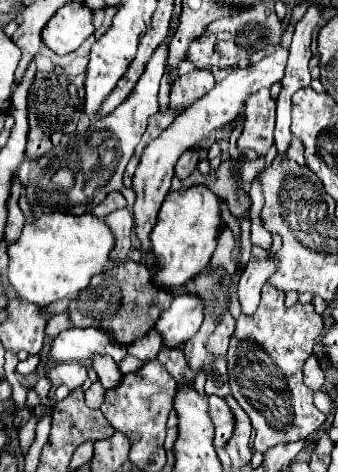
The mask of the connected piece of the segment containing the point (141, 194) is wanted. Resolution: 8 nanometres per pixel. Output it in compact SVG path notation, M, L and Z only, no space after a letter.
M276 46L276 52L272 56L264 56L258 64L250 64L248 68L240 70L236 68L226 80L218 82L210 94L206 94L204 98L200 98L198 102L194 102L194 106L186 108L180 116L176 116L176 120L154 140L146 146L142 160L136 168L134 174L134 192L136 192L136 204L134 204L134 218L136 218L136 234L142 242L142 252L144 252L144 264L152 266L152 254L150 254L150 240L148 234L152 230L152 226L156 224L156 216L158 210L166 198L166 194L170 192L170 182L174 178L174 166L178 162L178 158L194 148L198 142L202 142L204 138L210 136L210 132L222 128L226 122L232 122L238 118L238 114L242 112L246 100L256 94L260 88L270 88L272 84L280 82L284 78L284 68L286 68L286 60L288 60L288 52L282 46Z

